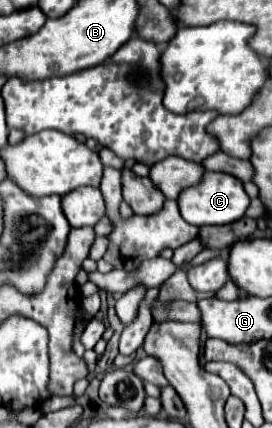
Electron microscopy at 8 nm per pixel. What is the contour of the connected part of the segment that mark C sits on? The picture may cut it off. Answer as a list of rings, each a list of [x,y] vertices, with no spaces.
[[[204,172],[204,178],[198,186],[190,186],[180,192],[178,196],[180,214],[188,224],[204,226],[204,224],[228,224],[236,222],[244,216],[246,208],[250,206],[250,198],[242,188],[242,182],[238,178],[232,178],[230,174],[220,172]]]

